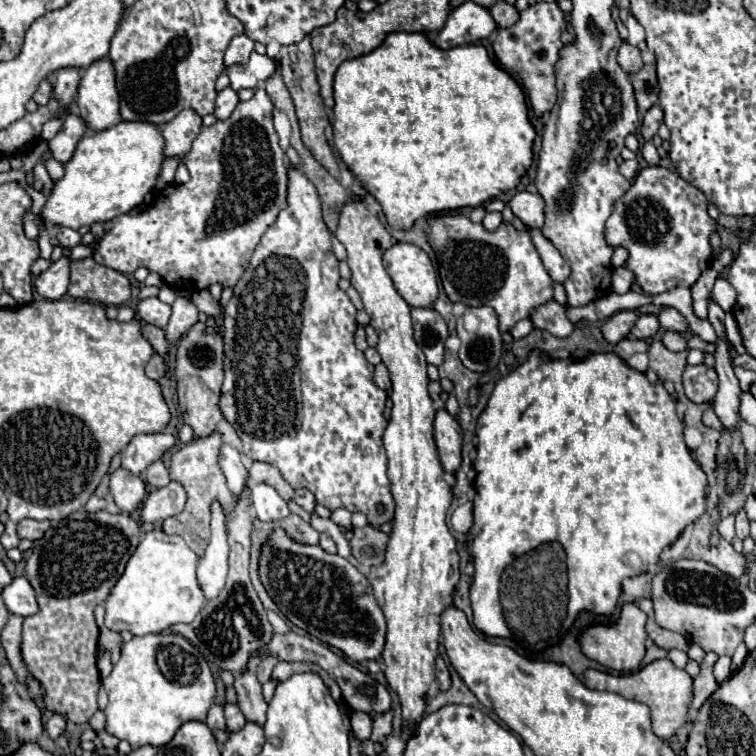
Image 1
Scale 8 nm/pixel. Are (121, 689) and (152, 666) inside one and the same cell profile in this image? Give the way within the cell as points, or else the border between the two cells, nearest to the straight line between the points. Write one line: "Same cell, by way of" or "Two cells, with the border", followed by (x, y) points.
Same cell, by way of (121, 680)

